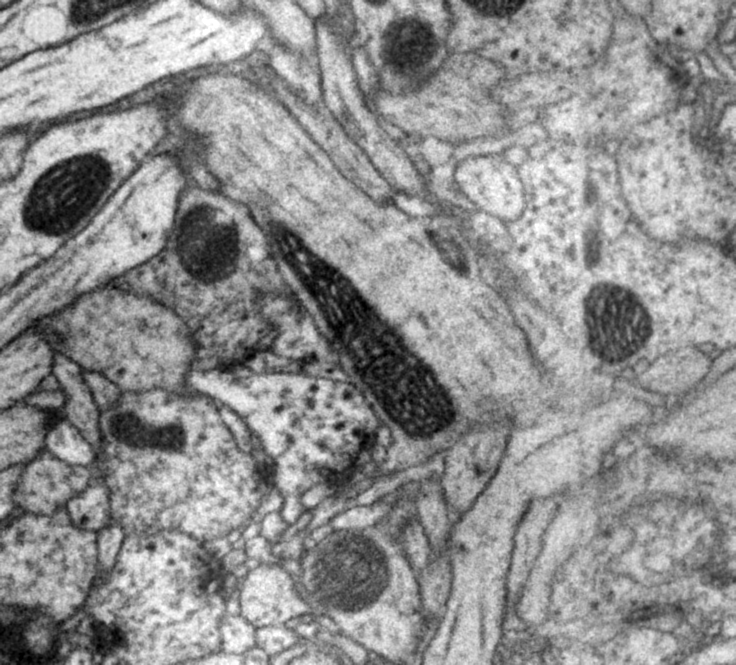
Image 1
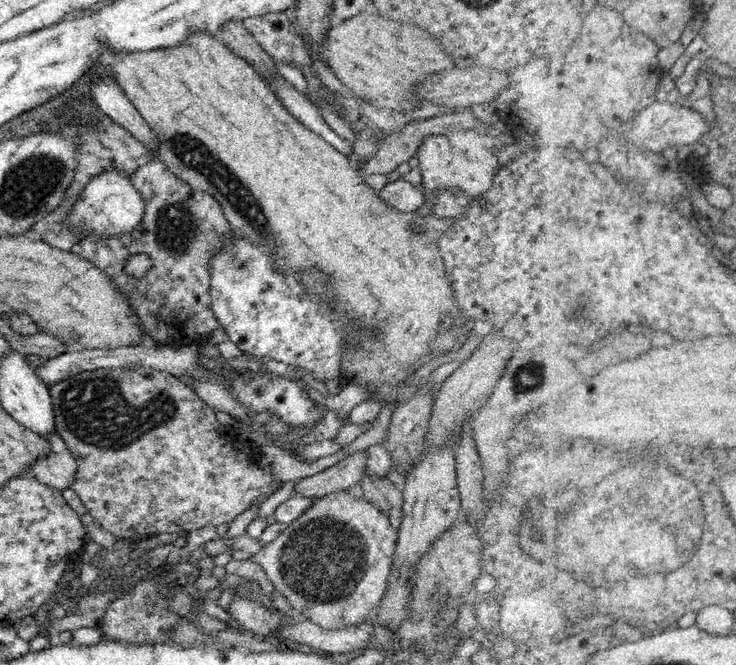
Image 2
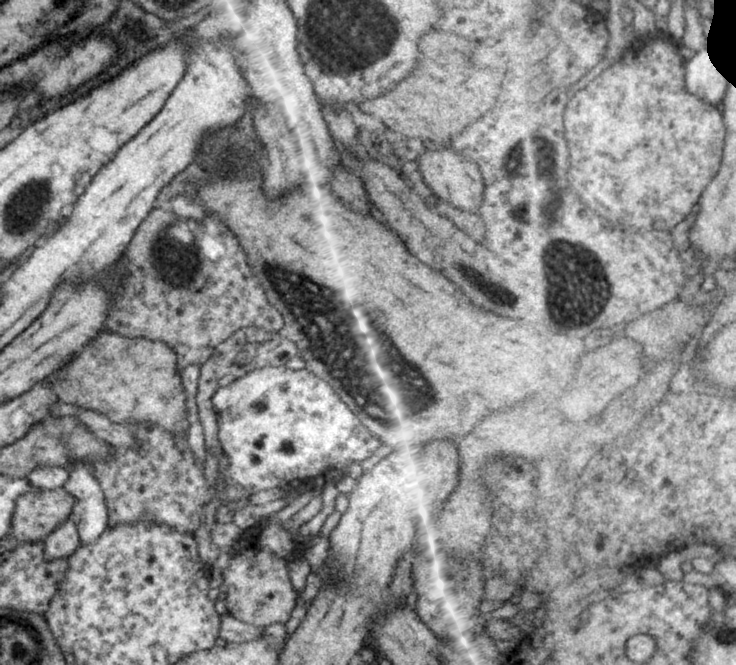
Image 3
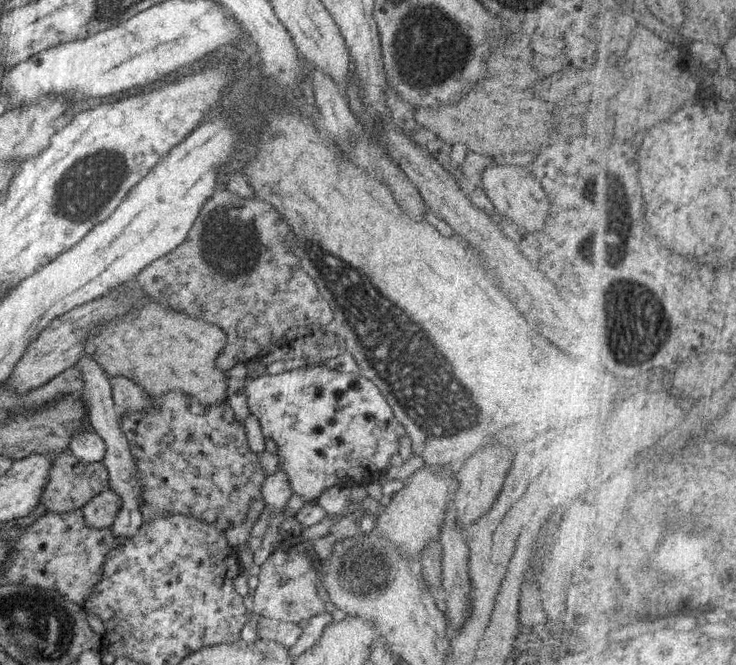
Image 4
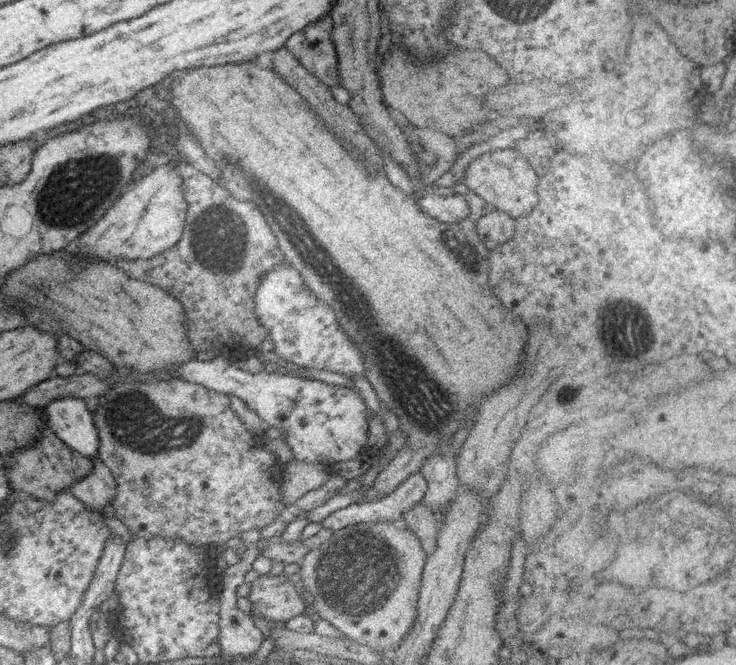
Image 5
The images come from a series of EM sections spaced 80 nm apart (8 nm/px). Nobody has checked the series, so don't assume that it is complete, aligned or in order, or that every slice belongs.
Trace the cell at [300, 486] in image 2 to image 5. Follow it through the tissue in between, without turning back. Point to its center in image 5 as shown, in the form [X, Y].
[413, 294]

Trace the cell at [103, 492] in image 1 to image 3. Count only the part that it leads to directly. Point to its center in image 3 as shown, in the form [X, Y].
[61, 542]

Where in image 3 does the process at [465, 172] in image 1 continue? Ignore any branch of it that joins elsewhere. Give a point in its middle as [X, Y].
[452, 178]

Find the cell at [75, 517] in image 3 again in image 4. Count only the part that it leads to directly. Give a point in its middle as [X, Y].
[103, 416]

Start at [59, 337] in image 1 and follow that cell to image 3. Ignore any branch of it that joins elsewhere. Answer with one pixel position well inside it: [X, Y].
[134, 382]

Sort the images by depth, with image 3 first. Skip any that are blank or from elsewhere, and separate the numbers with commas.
3, 4, 1, 5, 2

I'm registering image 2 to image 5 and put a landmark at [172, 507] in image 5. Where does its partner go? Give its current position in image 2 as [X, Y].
[135, 497]

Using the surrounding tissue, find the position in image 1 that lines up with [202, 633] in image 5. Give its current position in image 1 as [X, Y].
[199, 638]

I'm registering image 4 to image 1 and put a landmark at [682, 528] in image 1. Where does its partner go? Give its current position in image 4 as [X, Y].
[698, 531]

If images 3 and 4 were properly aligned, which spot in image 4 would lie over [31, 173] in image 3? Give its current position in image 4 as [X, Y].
[98, 148]

